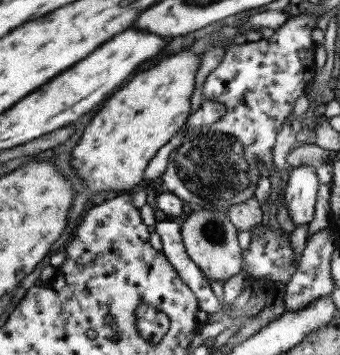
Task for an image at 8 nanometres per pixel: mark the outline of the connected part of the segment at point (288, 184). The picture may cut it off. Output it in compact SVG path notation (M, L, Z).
M300 165L285 173L285 185L281 195L282 202L286 204L289 216L296 224L296 227L304 223L310 223L314 219L318 185L318 174L310 165Z

